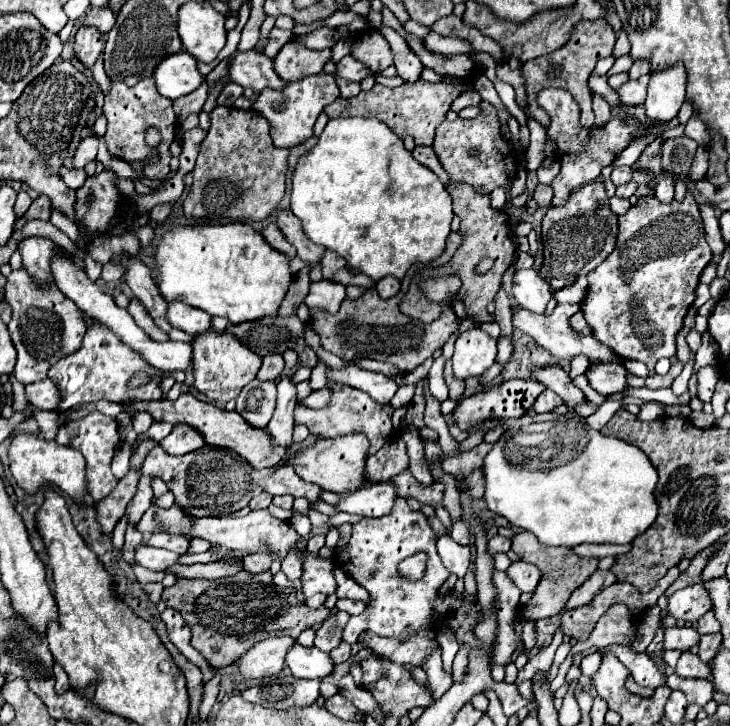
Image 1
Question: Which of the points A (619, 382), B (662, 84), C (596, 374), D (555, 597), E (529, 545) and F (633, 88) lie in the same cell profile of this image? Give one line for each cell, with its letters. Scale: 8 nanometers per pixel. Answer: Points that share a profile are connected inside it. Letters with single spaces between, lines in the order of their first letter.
A C
B
D E
F

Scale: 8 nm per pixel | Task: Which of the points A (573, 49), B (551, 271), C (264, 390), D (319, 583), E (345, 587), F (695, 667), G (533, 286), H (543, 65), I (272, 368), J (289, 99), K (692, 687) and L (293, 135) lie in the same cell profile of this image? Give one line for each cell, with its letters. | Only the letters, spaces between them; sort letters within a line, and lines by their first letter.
A H
B
C
D
E
F
G
I
J L
K

